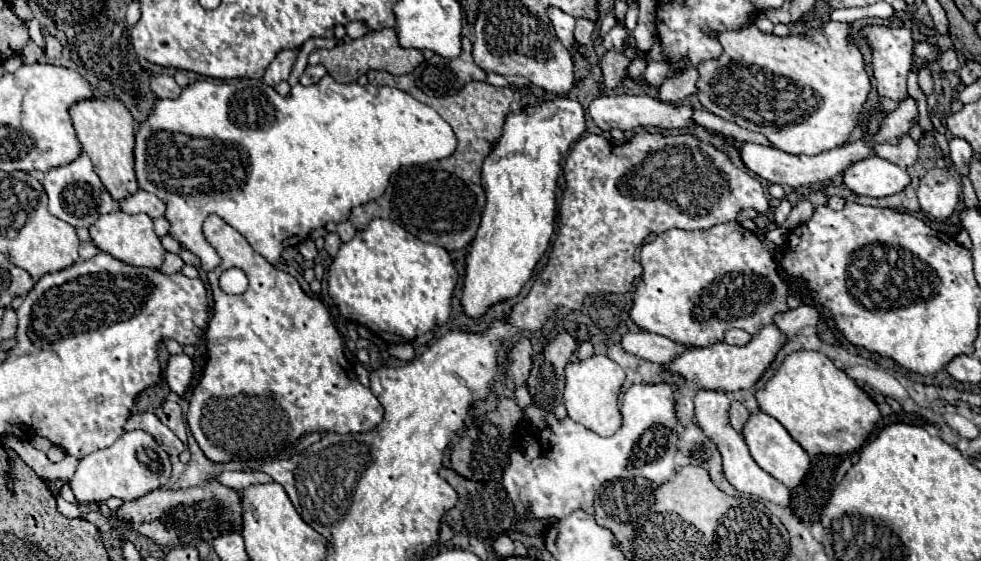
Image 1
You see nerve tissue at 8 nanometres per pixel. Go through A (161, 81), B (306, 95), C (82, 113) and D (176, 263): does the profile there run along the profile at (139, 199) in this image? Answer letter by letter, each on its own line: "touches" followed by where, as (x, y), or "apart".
A: apart
B: touches (157, 197)
C: touches (128, 197)
D: apart

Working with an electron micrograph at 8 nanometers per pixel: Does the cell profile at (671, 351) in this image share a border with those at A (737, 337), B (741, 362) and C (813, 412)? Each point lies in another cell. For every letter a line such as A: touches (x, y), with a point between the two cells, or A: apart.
A: apart
B: touches (677, 356)
C: apart

